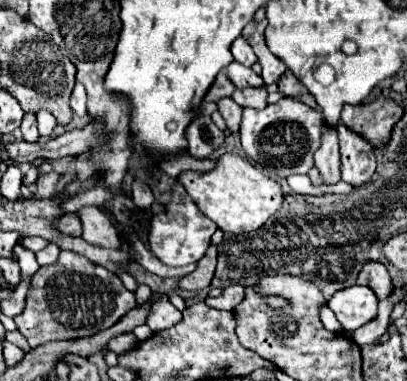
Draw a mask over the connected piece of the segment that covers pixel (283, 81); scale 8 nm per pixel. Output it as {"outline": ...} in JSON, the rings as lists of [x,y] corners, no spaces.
{"outline":[[[285,72],[283,78],[279,78],[279,82],[275,84],[275,90],[281,92],[283,96],[291,96],[291,98],[297,98],[299,102],[311,106],[311,108],[317,108],[317,102],[315,98],[309,94],[309,90],[293,76],[293,72]]]}

